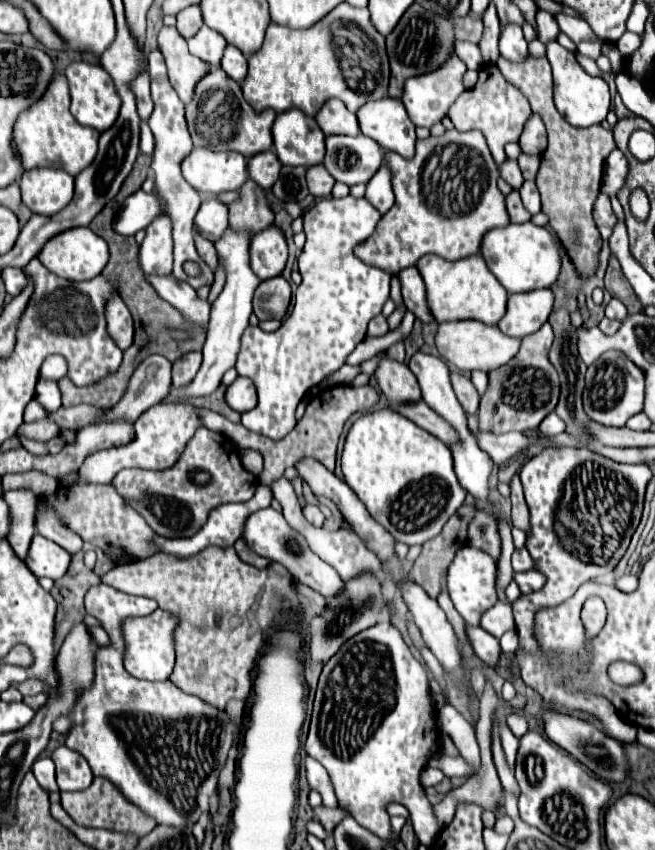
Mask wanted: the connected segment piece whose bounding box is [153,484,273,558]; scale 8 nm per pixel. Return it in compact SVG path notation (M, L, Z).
M259 484L257 486L257 492L251 500L247 502L241 502L241 504L221 504L217 508L213 508L213 512L209 512L209 518L205 522L204 526L190 538L161 538L161 536L155 536L153 538L153 544L157 546L157 550L162 553L171 554L180 558L187 558L194 554L197 554L207 546L219 546L219 548L229 548L235 544L235 540L241 536L241 530L247 517L261 508L267 508L273 500L271 490L265 486L265 484Z

